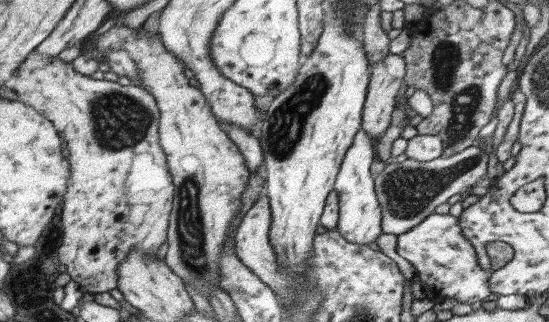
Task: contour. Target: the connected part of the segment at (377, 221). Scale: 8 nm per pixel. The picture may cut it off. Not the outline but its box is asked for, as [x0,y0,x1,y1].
[334,130,382,245]

